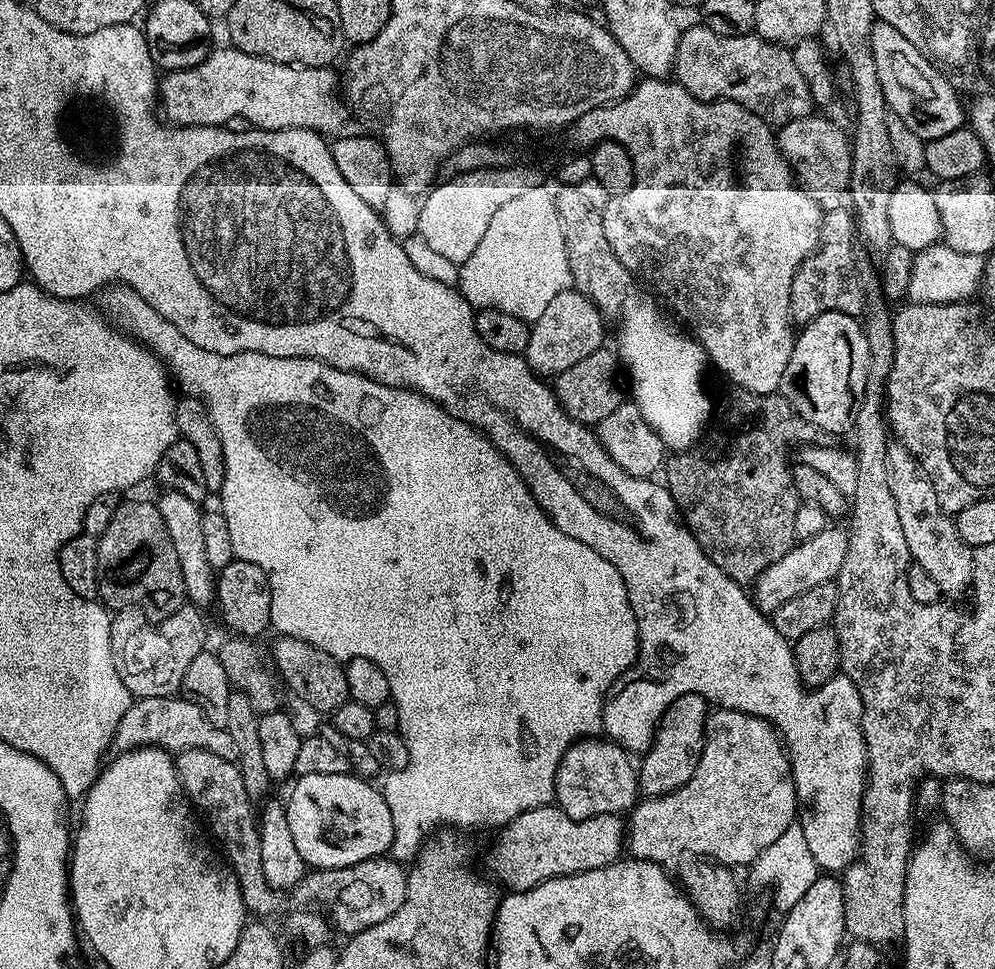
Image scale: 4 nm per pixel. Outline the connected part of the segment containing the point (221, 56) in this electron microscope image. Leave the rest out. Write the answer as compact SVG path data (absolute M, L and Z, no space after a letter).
M231 46L213 47L202 62L189 68L164 72L158 80L158 108L165 121L178 128L210 126L219 128L239 118L253 129L273 132L287 128L308 128L325 138L357 135L358 128L348 120L350 108L338 91L338 76L331 67L302 68L298 64L283 64L254 54L246 54Z

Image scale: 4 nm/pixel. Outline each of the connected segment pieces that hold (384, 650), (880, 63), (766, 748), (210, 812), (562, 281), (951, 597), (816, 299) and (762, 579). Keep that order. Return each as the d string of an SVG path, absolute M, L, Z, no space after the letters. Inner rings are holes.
M116 286L108 294L108 301L105 302L103 311L111 317L115 327L123 330L143 347L150 349L174 377L175 387L177 389L180 387L184 391L185 397L195 398L207 408L210 418L218 430L218 438L222 442L222 450L224 451L224 486L218 496L220 499L218 508L226 518L226 526L230 526L230 539L234 545L236 559L254 562L258 566L262 566L262 570L266 570L266 574L270 578L271 627L277 628L277 633L280 636L302 638L302 642L310 642L310 646L318 646L318 650L326 650L326 654L330 654L335 660L347 662L354 658L370 658L370 662L382 666L382 674L386 674L386 682L390 682L391 701L397 706L400 737L406 742L406 750L410 750L408 765L389 771L385 775L388 777L385 778L384 784L382 783L386 806L390 806L390 818L394 818L394 839L390 849L392 859L401 862L411 861L420 851L424 841L437 830L492 827L495 829L497 826L508 824L515 816L526 810L549 807L556 798L556 771L562 762L562 754L566 754L569 746L575 744L577 740L595 737L601 731L604 722L605 696L608 695L614 681L618 680L627 668L636 663L636 653L640 650L640 644L637 643L636 619L634 618L634 610L628 601L628 591L624 585L622 574L618 574L618 570L614 570L614 566L610 566L610 562L606 562L606 558L602 558L602 554L594 554L594 550L590 550L590 546L562 534L562 530L558 530L554 526L554 522L548 518L548 513L541 512L540 504L532 497L532 491L527 488L526 482L517 477L516 467L492 445L492 441L483 432L479 432L477 428L467 424L466 421L459 420L458 417L445 412L440 405L435 404L433 400L428 399L420 392L414 392L410 388L392 388L389 384L379 384L378 381L372 380L369 376L338 370L334 366L325 364L322 360L312 360L309 356L274 358L270 354L258 354L257 352L214 354L210 350L202 350L202 346L194 346L194 342L190 342L180 333L178 326L174 326L169 320L164 320L162 314L158 314L154 310L154 306L147 304L132 289Z
M877 22L872 27L872 49L874 66L878 66L878 82L882 82L882 94L886 98L891 115L902 118L902 122L906 122L906 126L910 126L910 130L914 130L914 134L918 134L918 138L926 142L942 138L942 134L950 134L952 130L961 128L966 120L965 105L964 108L960 105L961 93L953 88L951 81L936 65L915 49L898 30L888 24Z
M722 708L713 711L709 715L704 727L704 738L702 758L694 770L694 778L690 778L690 782L686 782L686 786L682 786L665 796L649 796L641 799L627 817L626 848L635 859L649 860L661 866L669 866L668 864L674 863L675 860L688 856L687 858L711 858L713 861L729 866L737 866L736 864L751 866L762 854L762 850L766 850L766 846L774 846L774 842L778 842L778 838L782 838L782 834L786 834L788 827L797 819L798 809L796 806L796 791L794 790L792 767L788 761L788 753L781 737L778 735L777 729L769 721L757 716L751 716L745 712L735 712L729 708Z
M204 749L177 752L174 759L180 785L184 787L184 795L191 800L193 809L206 821L207 831L222 849L242 890L245 909L249 913L274 911L278 892L266 882L266 874L262 870L258 812L254 807L254 801L246 794L239 767L233 761Z
M540 182L526 190L526 194L510 198L510 202L505 202L494 213L482 242L478 242L474 254L470 254L470 258L466 258L466 262L459 267L450 262L450 258L437 254L419 231L412 237L404 238L402 243L406 258L410 258L410 263L418 266L426 278L458 285L460 295L476 310L506 310L506 314L514 314L514 318L535 322L542 318L542 313L553 298L558 298L558 294L573 287L570 258L566 254L566 238L556 209L556 197L551 187L543 188Z
M899 442L888 445L886 470L890 494L894 494L894 507L898 509L898 522L902 522L902 538L906 538L909 557L934 577L941 597L952 602L959 601L959 596L967 597L974 574L974 550L962 542L955 519L942 506L942 502L938 502L932 481L925 476L914 454L910 454L908 447Z
M847 207L845 208L832 208L824 212L824 221L820 227L820 241L816 243L816 249L804 259L802 266L798 266L794 274L794 282L790 286L790 310L793 321L797 325L806 325L827 312L841 312L847 316L859 317L865 311L864 285L860 282L858 263L856 264L856 244L858 248L856 217Z
M829 526L815 538L793 544L792 549L782 554L782 558L778 558L774 566L768 566L754 581L754 599L760 611L771 614L778 610L778 606L782 606L782 602L790 602L790 598L798 598L798 594L814 590L814 586L833 583L836 575L842 570L847 549L848 533L844 528L836 526Z

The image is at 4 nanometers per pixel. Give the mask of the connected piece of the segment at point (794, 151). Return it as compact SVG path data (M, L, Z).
M813 114L794 118L794 122L779 125L780 153L807 192L817 200L827 202L849 191L852 183L852 146L847 131L843 132L832 120Z

